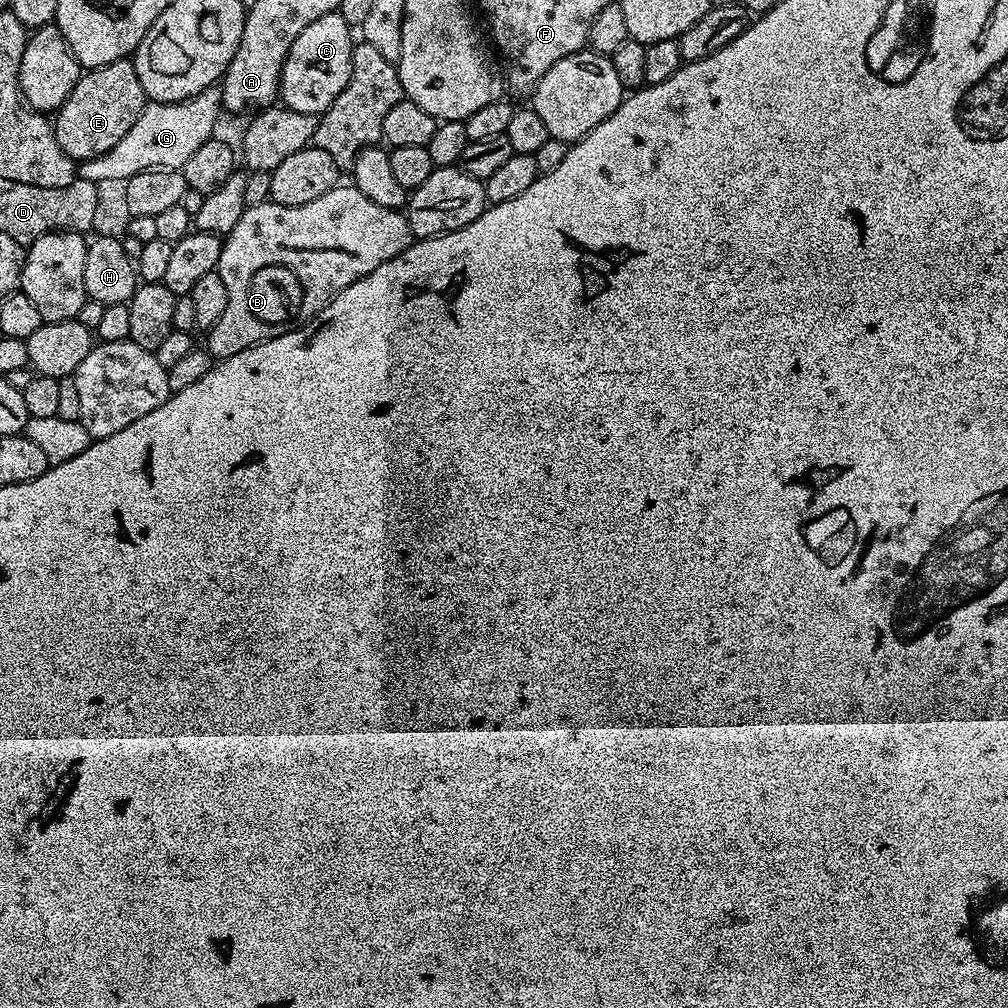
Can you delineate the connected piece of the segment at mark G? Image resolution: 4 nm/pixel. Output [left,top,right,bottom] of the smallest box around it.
[78,87,222,186]

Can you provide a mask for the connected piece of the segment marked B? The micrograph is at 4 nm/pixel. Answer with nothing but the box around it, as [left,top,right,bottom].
[206,186,414,361]

